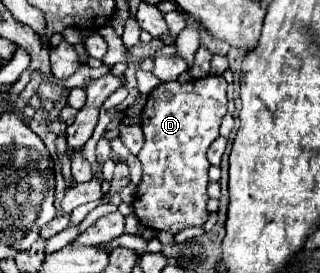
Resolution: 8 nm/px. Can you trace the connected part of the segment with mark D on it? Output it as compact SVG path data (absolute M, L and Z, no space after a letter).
M205 76L199 80L191 80L187 84L179 82L163 82L155 90L149 92L147 104L141 114L141 128L145 134L145 146L137 154L143 164L143 178L139 190L135 194L133 212L137 214L139 222L153 230L165 232L179 232L187 226L203 226L209 212L205 208L207 196L207 148L219 136L219 126L223 116L227 114L227 82L223 76Z

